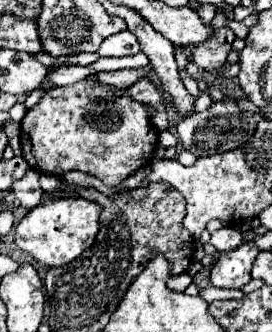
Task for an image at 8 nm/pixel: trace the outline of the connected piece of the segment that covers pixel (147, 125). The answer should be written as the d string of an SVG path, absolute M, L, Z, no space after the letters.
M89 76L73 86L51 88L21 122L23 158L39 174L65 176L71 170L99 178L105 186L119 186L129 174L145 166L157 146L157 130L147 118L147 108L133 102L125 90L103 86Z

